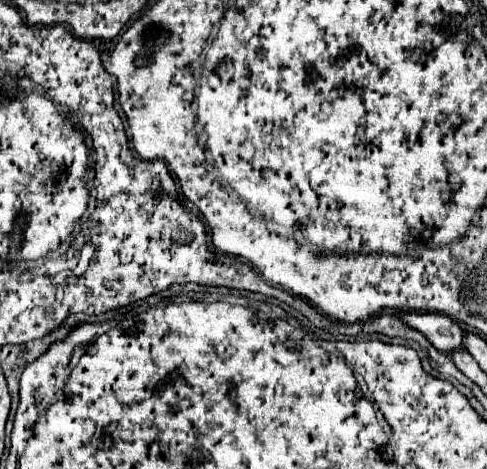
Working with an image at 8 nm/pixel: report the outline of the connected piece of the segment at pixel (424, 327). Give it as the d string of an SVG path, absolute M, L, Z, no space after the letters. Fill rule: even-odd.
M405 313L401 315L401 319L421 331L429 341L433 341L435 349L443 351L445 355L453 353L453 349L463 349L463 329L449 319L447 315L439 315L439 313Z

